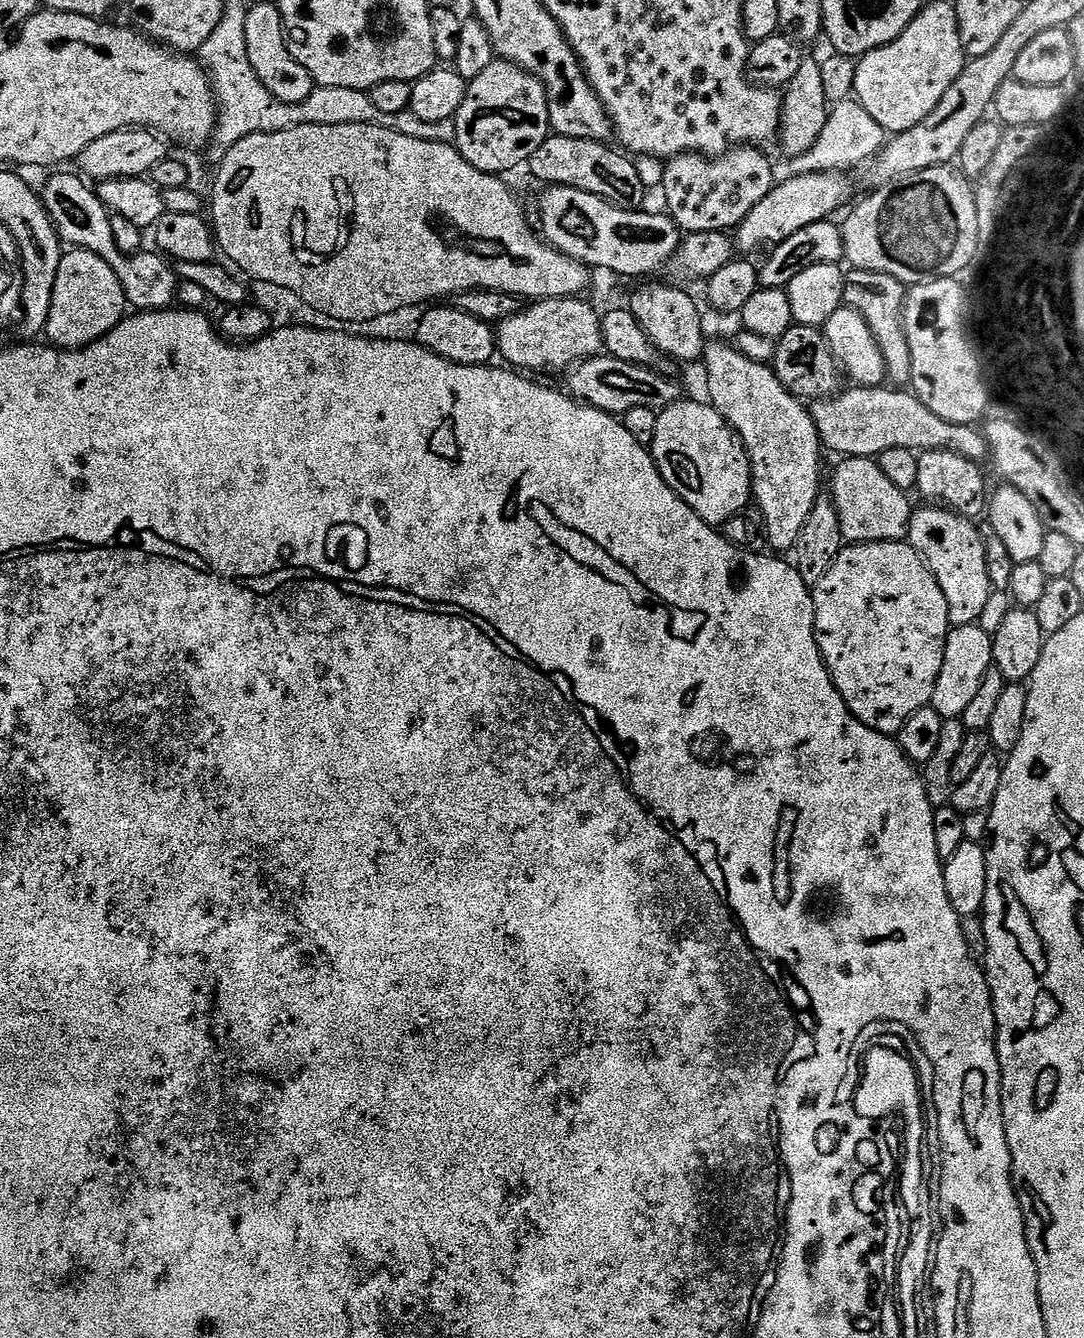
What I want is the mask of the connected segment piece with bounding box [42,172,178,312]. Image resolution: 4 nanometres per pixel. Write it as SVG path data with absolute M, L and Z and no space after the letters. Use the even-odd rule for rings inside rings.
M68 172L52 176L44 184L44 192L42 188L44 208L50 214L52 225L56 227L61 241L72 248L90 250L98 254L98 258L105 260L114 274L118 274L124 296L136 312L162 312L171 309L177 303L178 277L175 267L155 251L152 253L141 250L135 256L127 256L125 252L118 250L114 243L114 230L110 230L112 216L108 207L100 201L93 189L91 192L87 188L89 185L79 175L76 176L71 176Z

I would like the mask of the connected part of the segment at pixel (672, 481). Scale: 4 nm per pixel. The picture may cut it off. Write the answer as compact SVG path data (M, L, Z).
M681 398L669 408L659 409L656 418L656 429L654 430L654 442L650 446L650 451L652 457L656 459L656 465L664 481L666 481L666 483L668 483L668 485L670 485L670 487L674 489L674 491L676 491L676 493L678 493L678 495L680 495L706 523L713 526L723 526L727 520L734 518L737 514L744 511L745 508L749 507L750 501L752 500L752 467L750 466L748 452L744 449L744 444L741 442L740 436L725 422L719 410L713 408L711 403L703 403L704 404L699 404L696 400Z

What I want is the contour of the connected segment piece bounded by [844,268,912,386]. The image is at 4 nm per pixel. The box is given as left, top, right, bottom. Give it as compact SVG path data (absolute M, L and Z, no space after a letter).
M852 268L844 274L844 303L858 310L866 318L866 326L874 334L882 352L887 379L896 386L908 386L912 383L912 363L910 362L910 344L904 333L904 298L906 285L891 274L878 274L878 270L858 270Z

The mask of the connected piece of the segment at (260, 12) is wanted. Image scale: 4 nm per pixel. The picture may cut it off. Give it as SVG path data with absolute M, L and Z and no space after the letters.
M275 3L251 5L246 14L246 54L250 54L250 66L254 66L254 74L270 90L274 98L278 98L287 104L297 104L306 98L310 98L314 87L312 75L294 59L288 49L288 37L284 30L284 19L275 6Z

